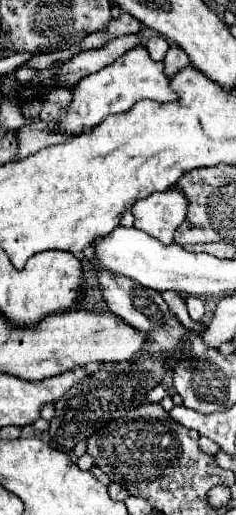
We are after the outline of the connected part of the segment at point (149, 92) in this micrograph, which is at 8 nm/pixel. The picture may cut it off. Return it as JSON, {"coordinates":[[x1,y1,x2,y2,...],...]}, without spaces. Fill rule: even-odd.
{"coordinates":[[136,46,120,56,112,66,82,78,72,88,72,104,68,110,58,104,44,102,40,110,40,120,44,122,60,122,60,130,66,134,80,134,88,128,98,126,106,116,120,114,130,110,138,100,150,98,156,102,178,100,178,94,170,88,170,78,164,74,164,62,154,62,144,46]]}

